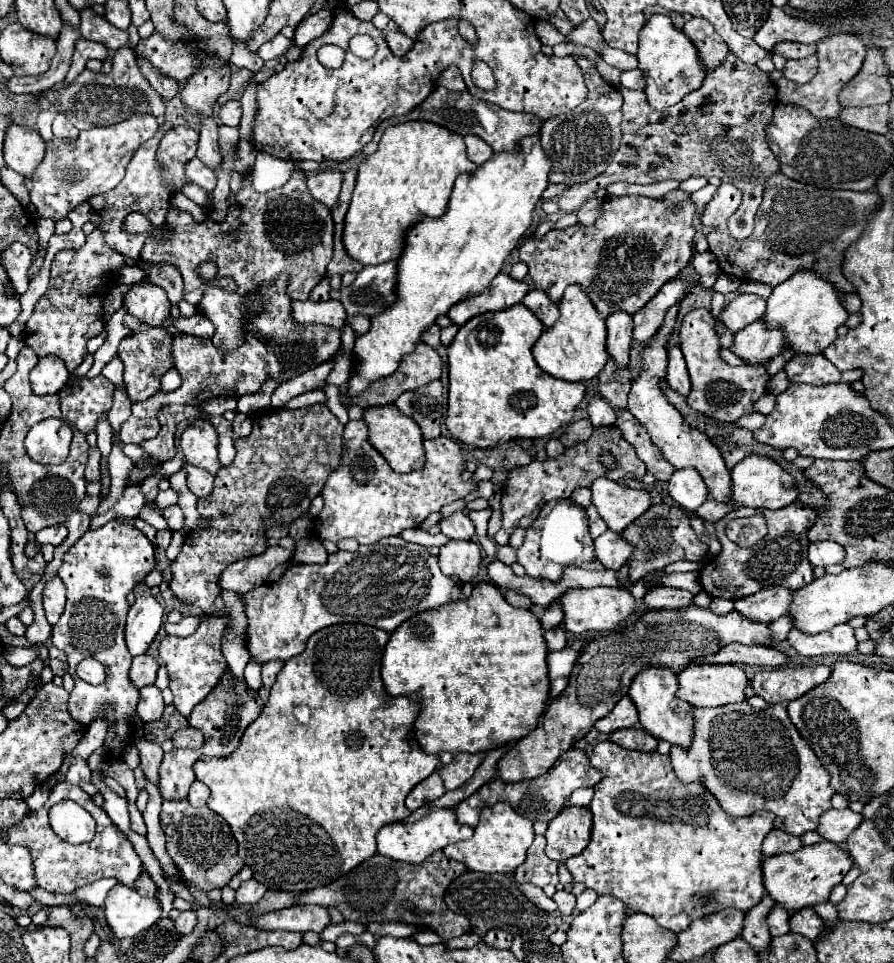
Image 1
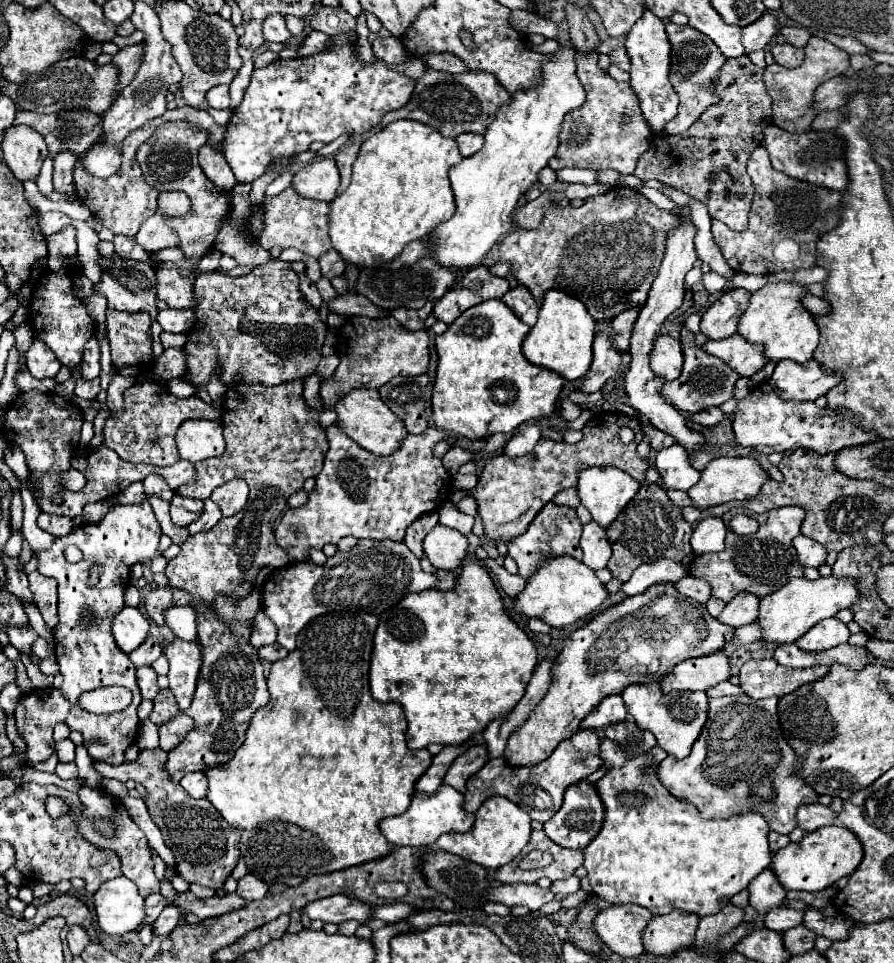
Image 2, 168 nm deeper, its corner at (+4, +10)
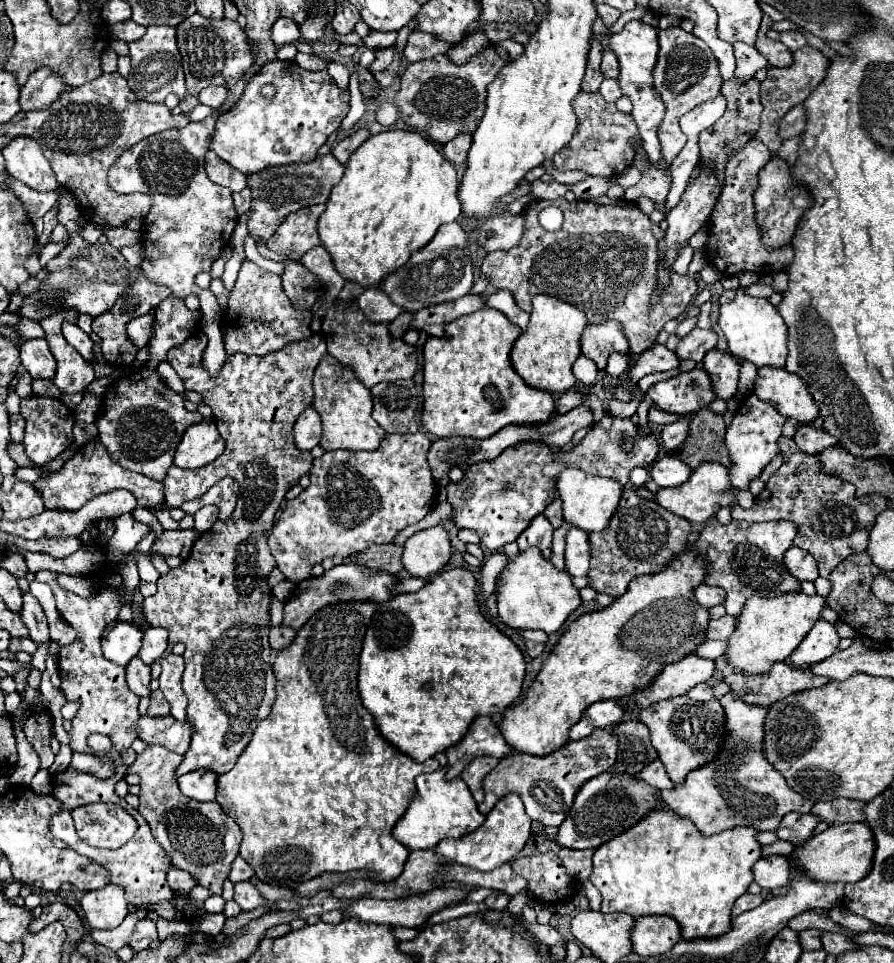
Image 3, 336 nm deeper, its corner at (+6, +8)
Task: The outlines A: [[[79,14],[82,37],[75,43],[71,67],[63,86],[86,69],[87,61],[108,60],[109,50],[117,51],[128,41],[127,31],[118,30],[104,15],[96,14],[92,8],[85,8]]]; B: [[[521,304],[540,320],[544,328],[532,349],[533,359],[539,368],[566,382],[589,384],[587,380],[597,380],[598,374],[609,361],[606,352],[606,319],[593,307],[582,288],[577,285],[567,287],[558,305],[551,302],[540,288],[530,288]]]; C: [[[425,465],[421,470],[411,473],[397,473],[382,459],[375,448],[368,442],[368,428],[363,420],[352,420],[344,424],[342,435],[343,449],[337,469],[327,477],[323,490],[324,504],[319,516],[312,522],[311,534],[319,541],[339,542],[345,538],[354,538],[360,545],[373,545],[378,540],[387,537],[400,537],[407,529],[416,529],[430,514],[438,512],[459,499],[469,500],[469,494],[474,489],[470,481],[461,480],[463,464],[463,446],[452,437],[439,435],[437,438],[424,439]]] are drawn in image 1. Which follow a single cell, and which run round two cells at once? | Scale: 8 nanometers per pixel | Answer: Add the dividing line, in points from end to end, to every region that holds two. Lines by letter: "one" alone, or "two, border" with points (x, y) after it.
A: two, border (81, 37), (102, 43), (109, 49)
B: two, border (558, 305), (556, 319), (544, 330)
C: one

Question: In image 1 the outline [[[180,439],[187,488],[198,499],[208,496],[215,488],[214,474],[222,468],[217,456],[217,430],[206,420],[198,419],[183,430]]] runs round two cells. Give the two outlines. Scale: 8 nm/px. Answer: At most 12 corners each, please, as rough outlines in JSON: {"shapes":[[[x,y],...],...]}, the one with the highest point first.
{"shapes":[[[203,419],[183,430],[185,463],[213,475],[222,468],[217,430]],[[184,464],[187,488],[197,498],[213,492],[214,475]]]}

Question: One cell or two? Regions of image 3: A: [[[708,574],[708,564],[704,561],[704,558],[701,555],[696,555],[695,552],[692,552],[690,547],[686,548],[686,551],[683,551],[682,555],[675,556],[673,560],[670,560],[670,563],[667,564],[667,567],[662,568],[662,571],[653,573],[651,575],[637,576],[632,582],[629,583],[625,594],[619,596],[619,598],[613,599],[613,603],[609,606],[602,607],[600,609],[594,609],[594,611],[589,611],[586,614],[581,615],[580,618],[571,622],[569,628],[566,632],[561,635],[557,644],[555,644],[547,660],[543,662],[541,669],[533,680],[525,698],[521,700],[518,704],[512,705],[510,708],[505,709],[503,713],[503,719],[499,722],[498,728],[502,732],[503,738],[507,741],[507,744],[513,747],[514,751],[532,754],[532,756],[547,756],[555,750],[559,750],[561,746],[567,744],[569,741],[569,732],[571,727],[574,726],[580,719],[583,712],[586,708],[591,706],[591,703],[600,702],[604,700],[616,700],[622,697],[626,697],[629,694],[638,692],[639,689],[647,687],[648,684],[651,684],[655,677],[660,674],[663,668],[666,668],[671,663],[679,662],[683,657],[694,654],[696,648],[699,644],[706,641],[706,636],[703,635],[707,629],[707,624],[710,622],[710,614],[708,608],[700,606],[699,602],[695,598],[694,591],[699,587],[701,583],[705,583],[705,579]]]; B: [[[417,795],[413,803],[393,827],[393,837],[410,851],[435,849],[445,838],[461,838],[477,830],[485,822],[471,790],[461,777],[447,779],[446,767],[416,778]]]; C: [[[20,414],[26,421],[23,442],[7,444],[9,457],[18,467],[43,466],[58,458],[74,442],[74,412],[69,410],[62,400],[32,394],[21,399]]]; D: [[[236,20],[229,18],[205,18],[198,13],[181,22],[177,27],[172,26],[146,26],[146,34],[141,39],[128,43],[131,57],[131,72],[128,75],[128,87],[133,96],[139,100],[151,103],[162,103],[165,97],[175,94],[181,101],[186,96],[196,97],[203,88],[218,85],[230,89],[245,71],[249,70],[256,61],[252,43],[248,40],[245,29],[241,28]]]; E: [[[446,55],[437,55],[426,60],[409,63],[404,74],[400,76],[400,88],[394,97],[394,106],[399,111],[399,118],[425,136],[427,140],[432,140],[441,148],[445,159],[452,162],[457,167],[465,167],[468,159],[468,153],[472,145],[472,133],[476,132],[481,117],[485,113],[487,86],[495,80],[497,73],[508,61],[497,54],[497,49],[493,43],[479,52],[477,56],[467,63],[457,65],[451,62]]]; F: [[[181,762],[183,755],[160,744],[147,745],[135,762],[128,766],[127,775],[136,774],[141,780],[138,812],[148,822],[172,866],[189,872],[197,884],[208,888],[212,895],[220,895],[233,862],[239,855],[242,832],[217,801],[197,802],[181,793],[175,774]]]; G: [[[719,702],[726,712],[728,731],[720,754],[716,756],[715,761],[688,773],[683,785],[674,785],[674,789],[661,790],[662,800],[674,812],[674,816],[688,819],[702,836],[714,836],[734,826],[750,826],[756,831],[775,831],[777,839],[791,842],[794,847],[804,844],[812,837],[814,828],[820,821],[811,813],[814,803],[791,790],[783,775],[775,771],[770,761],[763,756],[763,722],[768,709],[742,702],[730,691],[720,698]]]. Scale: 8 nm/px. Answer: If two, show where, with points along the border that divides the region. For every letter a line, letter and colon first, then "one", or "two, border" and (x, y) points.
A: one
B: one
C: two, border (22, 442), (23, 451), (34, 464)
D: two, border (176, 27), (176, 46), (181, 56), (185, 88), (188, 94)
E: two, border (470, 134), (457, 134), (439, 146)
F: one
G: two, border (810, 813), (789, 811), (773, 830)

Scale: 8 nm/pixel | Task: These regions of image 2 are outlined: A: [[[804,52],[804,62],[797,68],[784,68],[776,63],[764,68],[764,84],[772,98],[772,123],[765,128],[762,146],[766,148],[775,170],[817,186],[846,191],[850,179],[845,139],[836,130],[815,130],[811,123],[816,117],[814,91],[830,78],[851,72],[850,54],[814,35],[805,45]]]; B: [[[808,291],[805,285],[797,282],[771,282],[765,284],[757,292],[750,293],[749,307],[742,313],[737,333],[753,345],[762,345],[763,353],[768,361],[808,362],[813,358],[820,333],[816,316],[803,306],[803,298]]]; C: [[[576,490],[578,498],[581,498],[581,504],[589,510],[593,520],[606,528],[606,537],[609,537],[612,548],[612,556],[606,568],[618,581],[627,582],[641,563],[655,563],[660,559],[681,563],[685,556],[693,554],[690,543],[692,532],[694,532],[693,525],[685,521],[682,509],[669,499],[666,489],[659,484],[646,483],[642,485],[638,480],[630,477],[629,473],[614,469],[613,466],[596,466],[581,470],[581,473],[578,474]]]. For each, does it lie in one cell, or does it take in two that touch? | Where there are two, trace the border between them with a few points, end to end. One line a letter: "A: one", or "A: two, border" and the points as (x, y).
A: two, border (772, 123), (790, 132), (799, 132), (810, 127)
B: one
C: two, border (641, 484), (634, 496), (606, 528)

